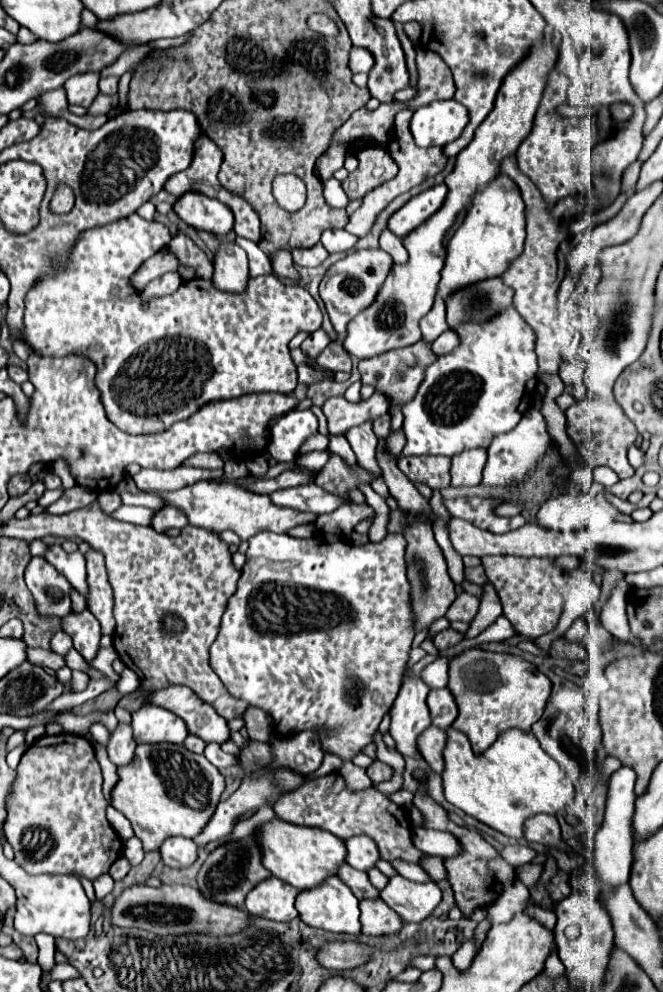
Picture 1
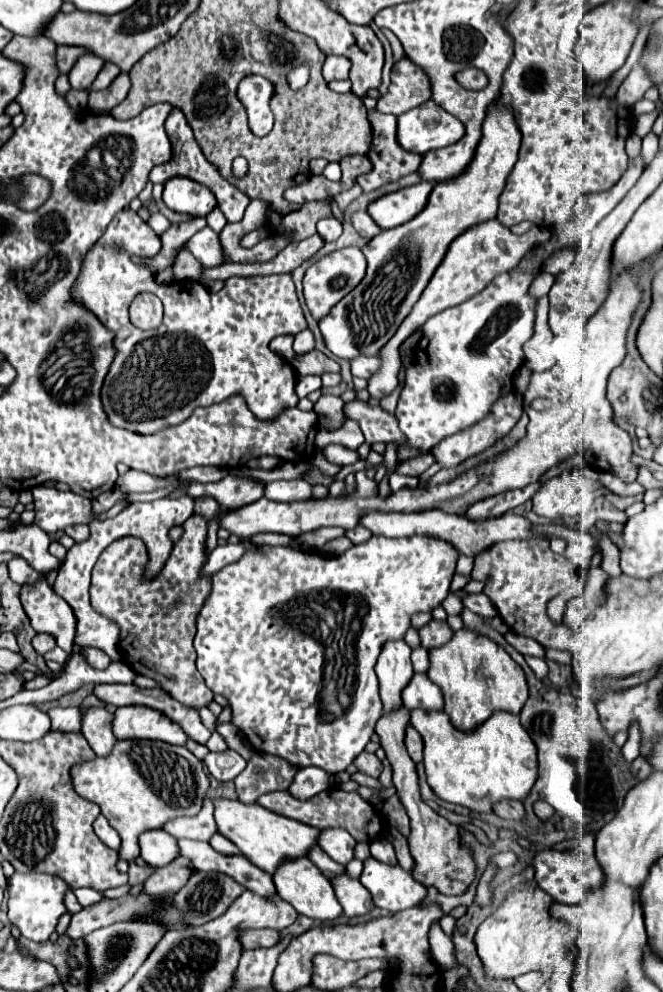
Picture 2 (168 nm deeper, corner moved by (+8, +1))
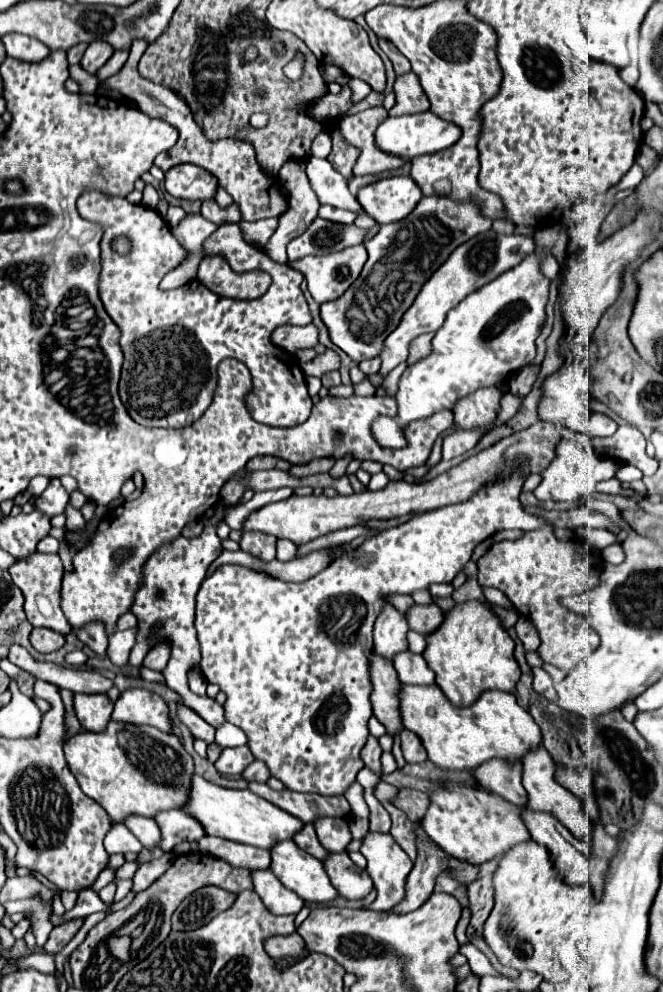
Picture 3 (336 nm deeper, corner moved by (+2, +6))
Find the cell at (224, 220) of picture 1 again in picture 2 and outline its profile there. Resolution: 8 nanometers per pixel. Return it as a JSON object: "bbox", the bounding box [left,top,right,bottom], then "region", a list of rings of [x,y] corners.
{"bbox":[163,176,217,218],"region":[[[179,176],[165,182],[163,202],[171,210],[189,214],[193,218],[203,218],[217,208],[217,200],[209,188],[189,178],[179,178]]]}

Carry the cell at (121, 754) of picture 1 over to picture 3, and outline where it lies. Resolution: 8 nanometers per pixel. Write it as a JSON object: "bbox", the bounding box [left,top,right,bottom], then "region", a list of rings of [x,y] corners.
{"bbox":[73,693,113,731],"region":[[[75,693],[73,705],[81,727],[87,731],[103,731],[103,727],[111,719],[113,701],[105,693],[93,693],[93,695]]]}

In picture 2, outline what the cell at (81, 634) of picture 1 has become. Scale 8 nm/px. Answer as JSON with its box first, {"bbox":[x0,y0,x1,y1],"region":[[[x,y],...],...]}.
{"bbox":[21,578,77,654],"region":[[[43,578],[43,582],[23,586],[21,602],[31,620],[31,626],[37,632],[51,634],[57,640],[57,646],[61,646],[67,654],[71,654],[75,646],[77,618],[71,606],[51,590],[47,580]]]}

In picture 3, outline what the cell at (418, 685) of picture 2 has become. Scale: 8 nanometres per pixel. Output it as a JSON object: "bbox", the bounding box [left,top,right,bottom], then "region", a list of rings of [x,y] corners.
{"bbox":[393,649,435,685],"region":[[[409,649],[403,653],[397,653],[393,657],[393,667],[395,667],[401,683],[407,683],[407,685],[431,685],[431,683],[435,683],[435,673],[427,667],[425,659],[421,655],[411,653]]]}

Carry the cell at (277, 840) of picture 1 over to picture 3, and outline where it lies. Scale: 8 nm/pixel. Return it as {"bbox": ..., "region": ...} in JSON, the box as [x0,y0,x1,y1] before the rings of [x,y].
{"bbox":[181,775,303,849],"region":[[[199,775],[191,777],[191,793],[187,805],[181,809],[191,813],[191,817],[195,817],[199,825],[203,825],[205,835],[215,835],[221,839],[229,839],[235,843],[245,843],[261,849],[271,849],[271,845],[283,839],[291,839],[303,827],[303,823],[297,817],[291,817],[287,811],[257,797],[249,789],[225,789],[205,781]]]}

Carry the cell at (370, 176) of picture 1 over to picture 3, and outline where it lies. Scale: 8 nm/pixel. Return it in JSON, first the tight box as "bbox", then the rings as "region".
{"bbox":[327,125,359,179],"region":[[[337,125],[329,127],[327,133],[331,135],[331,143],[333,143],[333,149],[329,153],[329,161],[343,177],[349,179],[353,175],[353,165],[359,157],[359,149],[355,149],[353,145],[347,145],[347,141],[343,141],[343,135],[339,133]]]}

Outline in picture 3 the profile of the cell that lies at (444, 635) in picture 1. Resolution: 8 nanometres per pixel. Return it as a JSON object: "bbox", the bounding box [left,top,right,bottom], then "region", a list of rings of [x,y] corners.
{"bbox":[405,603,443,635],"region":[[[413,603],[413,607],[407,611],[405,617],[407,617],[409,629],[421,635],[433,633],[443,623],[443,611],[435,603],[429,603],[429,605]]]}

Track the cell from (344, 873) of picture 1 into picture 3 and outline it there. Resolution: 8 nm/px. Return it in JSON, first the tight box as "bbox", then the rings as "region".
{"bbox":[293,823,327,861],"region":[[[305,823],[303,829],[301,829],[299,833],[295,833],[293,841],[295,841],[303,851],[307,851],[309,855],[313,855],[313,857],[317,857],[317,859],[321,859],[321,861],[327,857],[327,851],[321,847],[321,843],[319,843],[319,839],[317,839],[317,835],[315,835],[313,823]]]}

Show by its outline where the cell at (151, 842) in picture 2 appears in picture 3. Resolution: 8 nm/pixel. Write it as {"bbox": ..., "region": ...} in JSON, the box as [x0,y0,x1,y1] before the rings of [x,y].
{"bbox":[125,815,161,849],"region":[[[131,815],[125,819],[125,827],[149,849],[157,847],[161,835],[159,835],[159,827],[153,819],[149,817],[141,817],[141,815]]]}

